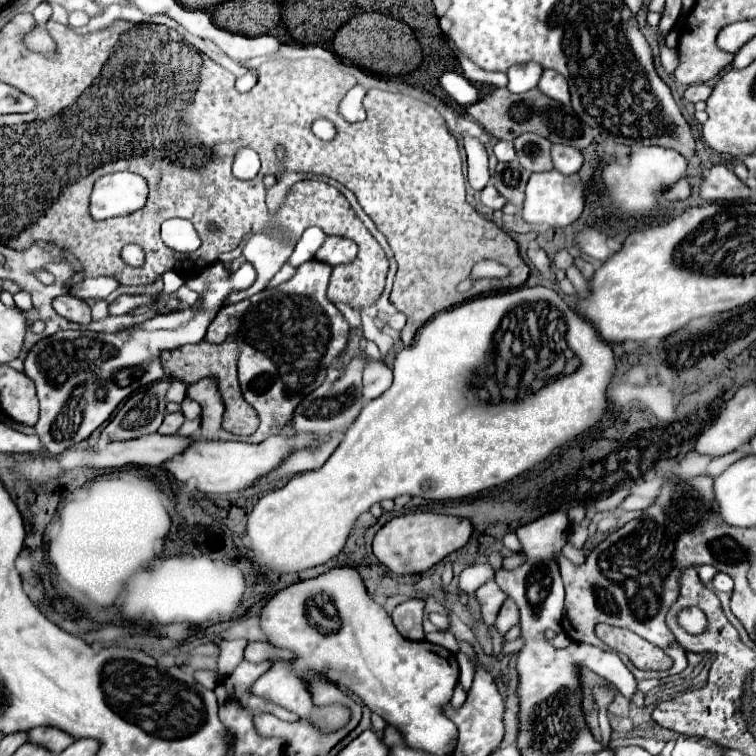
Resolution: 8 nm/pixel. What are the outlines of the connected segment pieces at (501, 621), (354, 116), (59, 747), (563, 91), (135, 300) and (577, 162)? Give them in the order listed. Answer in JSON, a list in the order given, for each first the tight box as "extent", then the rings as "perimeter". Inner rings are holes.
[{"extent":[496,599,518,635],"perimeter":[[[506,599],[500,607],[500,613],[498,613],[498,619],[496,619],[496,631],[500,635],[504,635],[506,631],[510,631],[514,625],[518,625],[518,607],[514,605],[512,599]]]},{"extent":[338,85,366,123],"perimeter":[[[354,85],[348,95],[340,101],[340,107],[338,107],[338,113],[342,113],[342,117],[350,123],[360,123],[366,119],[366,111],[364,111],[364,105],[362,105],[362,99],[366,95],[366,89],[362,85]]]},{"extent":[28,727,76,753],"perimeter":[[[34,727],[28,733],[28,741],[48,747],[52,753],[62,753],[76,739],[68,733],[64,733],[62,729],[56,729],[56,727]]]},{"extent":[538,69,570,103],"perimeter":[[[546,69],[540,83],[538,83],[538,89],[544,93],[544,95],[550,95],[552,99],[558,99],[560,103],[570,103],[570,91],[568,91],[568,83],[562,75],[558,75],[556,71],[550,71]]]},{"extent":[108,295,154,315],"perimeter":[[[122,295],[122,297],[118,297],[118,301],[110,303],[108,313],[110,313],[110,315],[124,315],[124,313],[134,311],[134,309],[140,307],[140,305],[150,305],[152,301],[154,301],[154,299],[148,297],[148,295]]]},{"extent":[552,145,584,175],"perimeter":[[[554,145],[552,147],[552,161],[554,161],[554,169],[562,171],[564,175],[572,175],[572,173],[580,171],[584,157],[576,147]]]}]

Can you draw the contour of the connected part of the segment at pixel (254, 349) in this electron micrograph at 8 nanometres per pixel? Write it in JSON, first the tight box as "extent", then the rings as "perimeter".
{"extent":[188,261,348,443],"perimeter":[[[308,261],[296,269],[296,275],[262,293],[244,299],[234,305],[222,307],[208,327],[204,341],[222,343],[228,335],[234,335],[240,345],[238,373],[244,399],[260,415],[260,427],[250,437],[234,437],[222,429],[224,403],[218,385],[212,377],[200,379],[188,385],[188,397],[202,407],[202,437],[218,441],[246,441],[262,443],[270,435],[290,435],[290,415],[294,407],[314,391],[326,379],[326,367],[336,359],[348,343],[348,321],[326,297],[326,283],[332,267],[328,263]]]}

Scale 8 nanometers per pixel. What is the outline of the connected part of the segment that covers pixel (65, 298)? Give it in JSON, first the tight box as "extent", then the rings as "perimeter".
{"extent":[52,293,90,325],"perimeter":[[[72,293],[56,297],[52,305],[54,305],[56,313],[66,317],[68,321],[74,321],[74,323],[80,323],[80,325],[90,323],[90,305],[88,305],[88,301],[76,297]]]}

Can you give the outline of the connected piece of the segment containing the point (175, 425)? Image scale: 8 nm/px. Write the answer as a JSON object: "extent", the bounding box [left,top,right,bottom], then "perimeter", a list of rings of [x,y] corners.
{"extent":[158,411,185,435],"perimeter":[[[181,411],[168,413],[168,415],[164,417],[164,423],[160,425],[158,433],[162,433],[162,435],[174,435],[174,433],[182,427],[184,421],[185,417],[182,415]]]}

